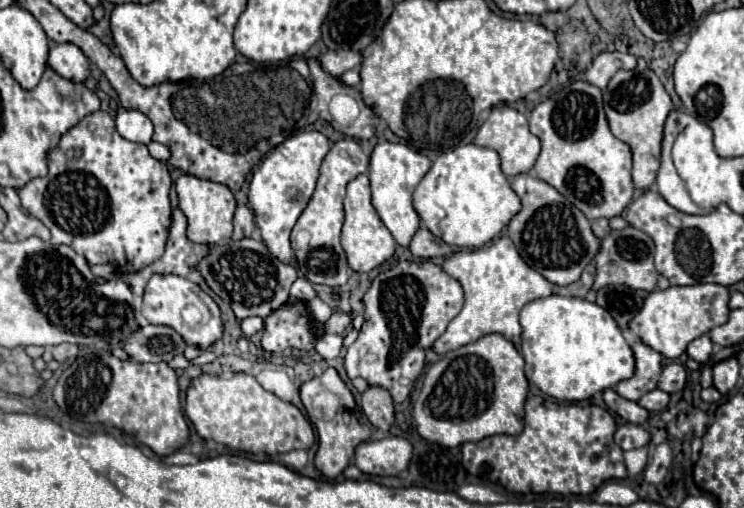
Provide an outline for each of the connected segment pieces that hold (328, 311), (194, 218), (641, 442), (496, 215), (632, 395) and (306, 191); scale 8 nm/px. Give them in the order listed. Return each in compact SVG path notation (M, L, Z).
M312 284L312 286L314 289L317 287L317 296L308 302L309 311L315 320L326 323L334 310L320 299L320 285Z
M182 175L176 181L178 207L188 219L188 239L194 243L214 245L232 237L232 215L236 209L236 199L226 185L198 179L194 175Z
M624 423L622 427L618 427L616 435L614 435L614 441L624 449L638 449L638 447L644 447L648 445L650 441L650 433L642 427L642 425L632 425L632 423Z
M474 143L458 145L437 157L432 169L422 177L422 181L414 189L412 201L416 213L432 231L432 235L444 239L444 243L454 247L482 247L484 243L492 241L520 211L520 199L508 185L500 169L500 157L496 155L496 151L488 147L476 147Z
M640 341L632 343L632 351L636 359L634 375L626 381L620 381L616 385L616 393L628 401L638 401L642 395L656 389L656 383L662 371L662 355L652 351Z
M302 131L286 139L278 147L274 147L262 159L262 163L252 175L250 191L248 191L248 205L256 215L262 241L266 243L270 253L278 257L282 263L292 265L294 261L294 251L290 247L290 231L314 193L314 185L318 181L318 169L328 149L330 149L330 143L322 133Z

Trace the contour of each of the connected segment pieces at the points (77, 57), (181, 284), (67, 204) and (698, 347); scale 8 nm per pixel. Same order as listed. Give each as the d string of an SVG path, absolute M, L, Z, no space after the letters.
M72 43L54 45L48 53L48 65L58 75L62 75L64 79L70 79L70 81L82 83L90 75L90 63L88 63L86 55Z
M154 275L144 293L144 317L152 325L168 325L180 333L186 343L200 345L202 349L210 347L222 337L222 319L220 309L210 295L206 295L196 283L178 277L178 275Z
M94 111L64 133L58 147L48 153L48 175L28 181L22 189L18 189L18 195L22 207L50 229L52 245L68 245L76 253L84 255L90 265L114 263L118 271L126 273L154 263L164 253L172 223L168 197L170 185L172 179L166 163L154 159L146 145L126 141L118 133L110 113Z
M700 335L698 339L694 339L694 341L688 345L686 353L688 353L690 359L694 359L694 361L698 361L698 363L706 363L708 357L712 355L712 341L710 341L710 337L708 337L708 335Z

